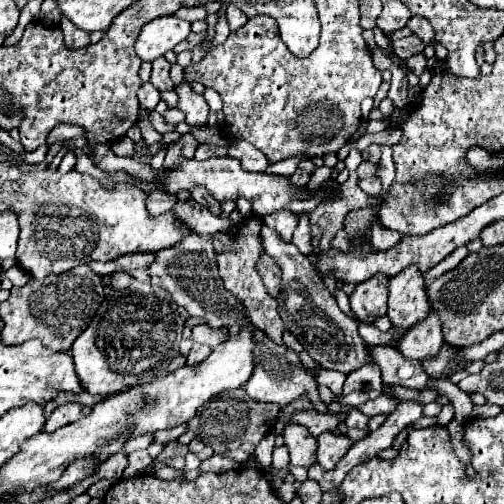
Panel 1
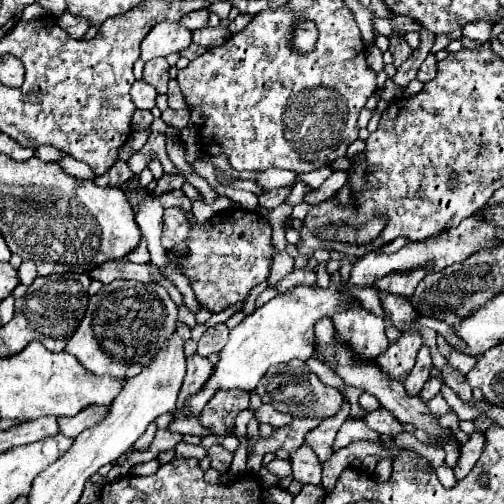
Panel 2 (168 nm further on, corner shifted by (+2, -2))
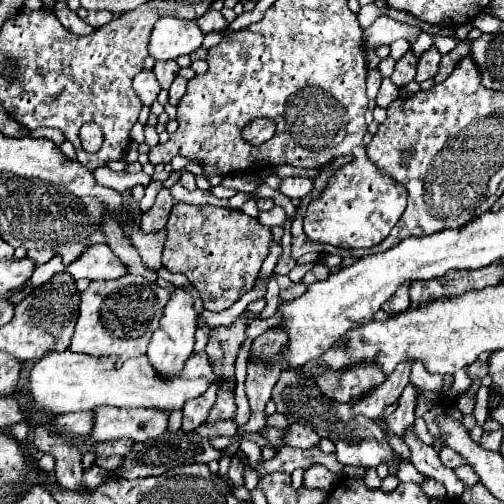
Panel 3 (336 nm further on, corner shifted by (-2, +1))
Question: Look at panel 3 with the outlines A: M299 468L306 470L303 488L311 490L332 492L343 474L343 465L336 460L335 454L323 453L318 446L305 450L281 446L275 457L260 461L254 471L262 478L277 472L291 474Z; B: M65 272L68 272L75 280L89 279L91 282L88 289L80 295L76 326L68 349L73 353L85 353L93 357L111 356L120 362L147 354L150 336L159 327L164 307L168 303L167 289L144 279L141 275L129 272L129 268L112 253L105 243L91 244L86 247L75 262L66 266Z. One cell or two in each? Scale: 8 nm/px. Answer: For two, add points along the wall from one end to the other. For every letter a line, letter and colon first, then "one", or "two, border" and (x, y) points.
A: two, border (305, 469), (312, 464), (319, 463), (340, 476)
B: two, border (128, 271), (118, 278), (90, 281)

